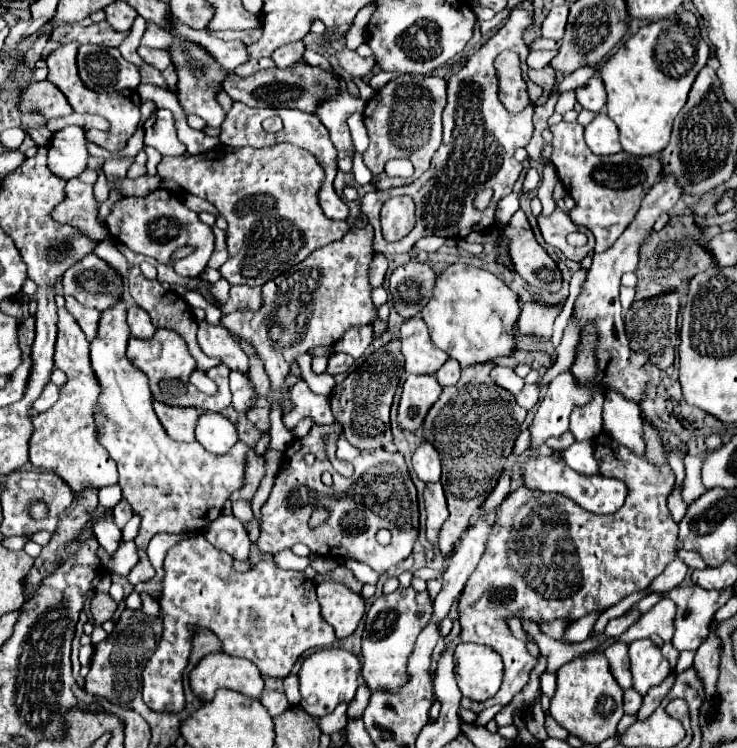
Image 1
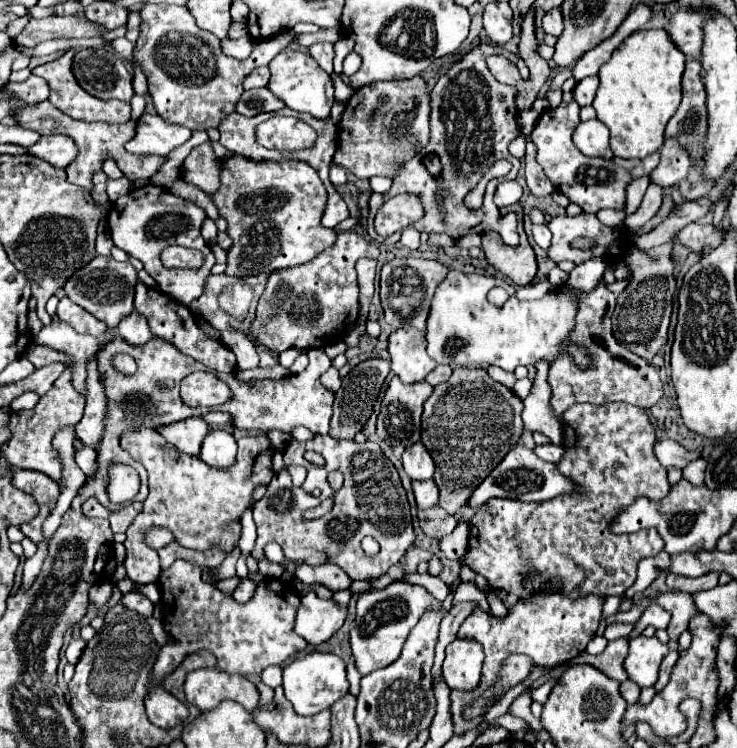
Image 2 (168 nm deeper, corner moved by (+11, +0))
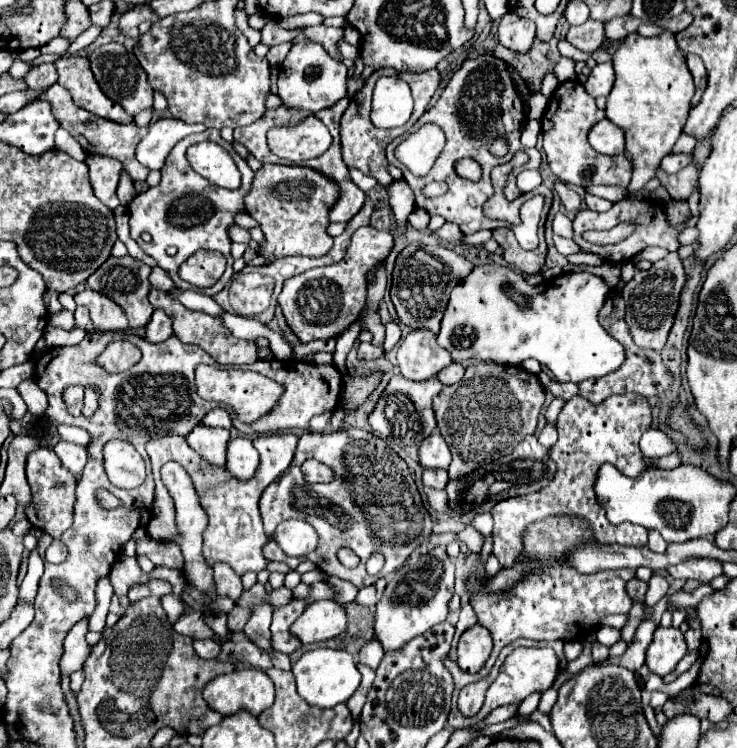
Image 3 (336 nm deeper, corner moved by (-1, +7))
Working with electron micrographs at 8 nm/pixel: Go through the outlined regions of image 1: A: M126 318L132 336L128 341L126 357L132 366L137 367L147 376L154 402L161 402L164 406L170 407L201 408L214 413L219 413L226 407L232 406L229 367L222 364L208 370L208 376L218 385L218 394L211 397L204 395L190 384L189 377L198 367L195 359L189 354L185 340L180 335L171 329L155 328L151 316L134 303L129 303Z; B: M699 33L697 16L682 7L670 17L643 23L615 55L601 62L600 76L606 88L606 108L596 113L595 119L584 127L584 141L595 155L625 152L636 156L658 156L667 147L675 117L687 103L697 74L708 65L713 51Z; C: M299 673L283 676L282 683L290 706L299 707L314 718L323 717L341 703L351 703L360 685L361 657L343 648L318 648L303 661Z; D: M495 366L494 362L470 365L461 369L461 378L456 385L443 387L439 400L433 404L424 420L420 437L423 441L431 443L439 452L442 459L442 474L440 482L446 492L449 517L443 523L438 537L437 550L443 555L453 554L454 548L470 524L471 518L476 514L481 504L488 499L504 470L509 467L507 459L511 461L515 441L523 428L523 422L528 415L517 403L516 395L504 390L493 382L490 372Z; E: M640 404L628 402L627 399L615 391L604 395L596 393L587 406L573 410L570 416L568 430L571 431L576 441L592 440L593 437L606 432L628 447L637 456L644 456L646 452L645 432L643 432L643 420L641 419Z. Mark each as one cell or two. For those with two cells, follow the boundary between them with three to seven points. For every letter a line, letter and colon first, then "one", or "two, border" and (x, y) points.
A: two, border (157, 328), (149, 338), (132, 336)
B: two, border (605, 109), (610, 120), (616, 126), (622, 151)
C: two, border (297, 675), (300, 695), (299, 706)
D: one
E: two, border (603, 395), (601, 417), (602, 429), (604, 431)

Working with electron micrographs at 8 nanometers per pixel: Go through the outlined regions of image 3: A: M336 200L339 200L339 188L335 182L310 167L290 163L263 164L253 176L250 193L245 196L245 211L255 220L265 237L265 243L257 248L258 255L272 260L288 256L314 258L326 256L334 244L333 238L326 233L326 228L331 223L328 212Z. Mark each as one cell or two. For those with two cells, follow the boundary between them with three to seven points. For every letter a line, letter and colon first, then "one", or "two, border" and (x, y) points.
A: one

